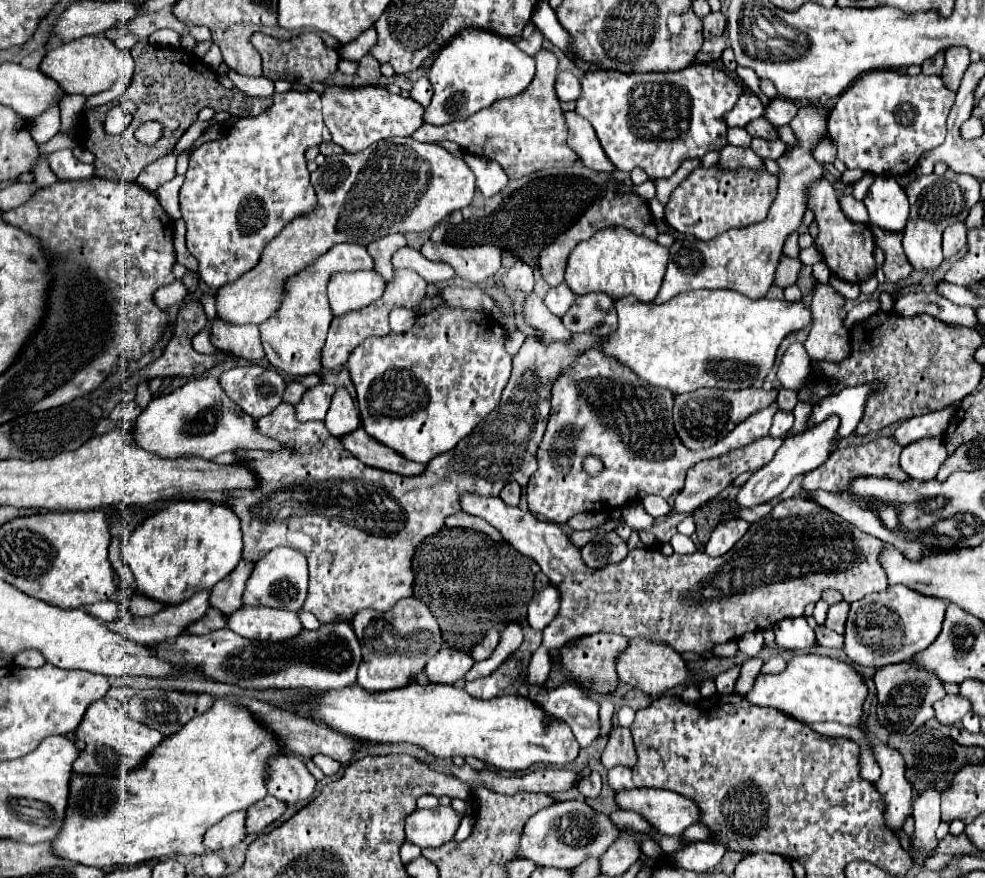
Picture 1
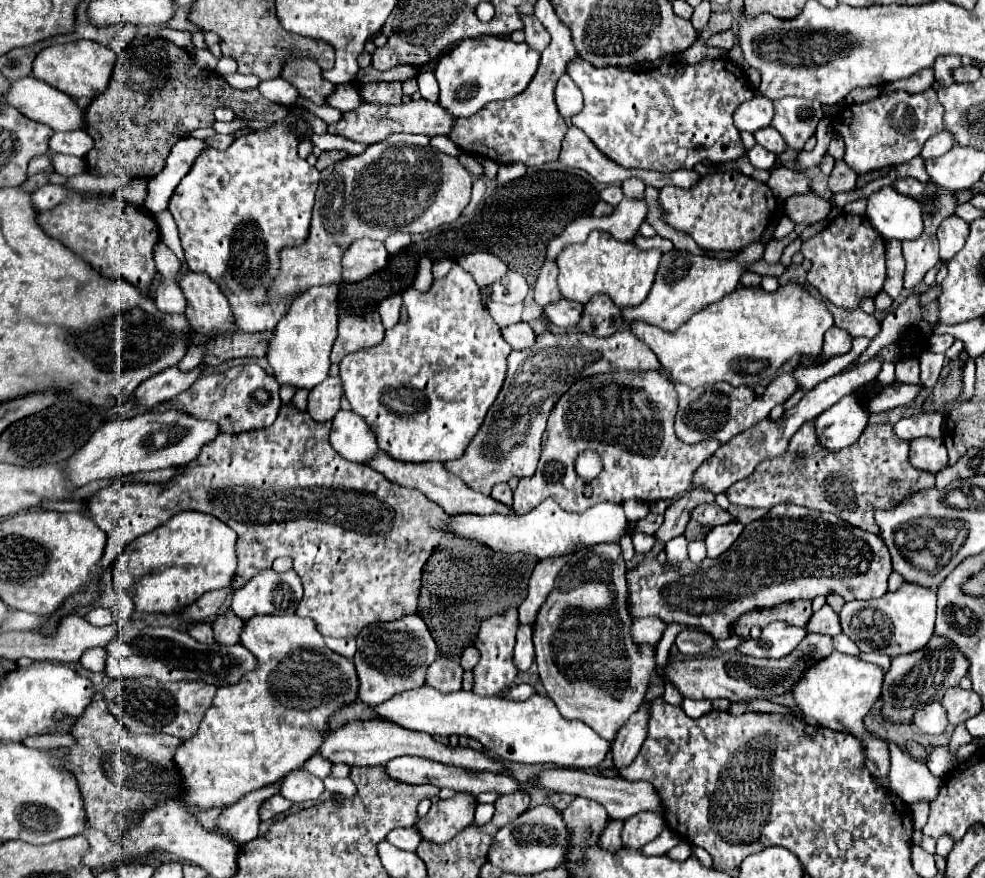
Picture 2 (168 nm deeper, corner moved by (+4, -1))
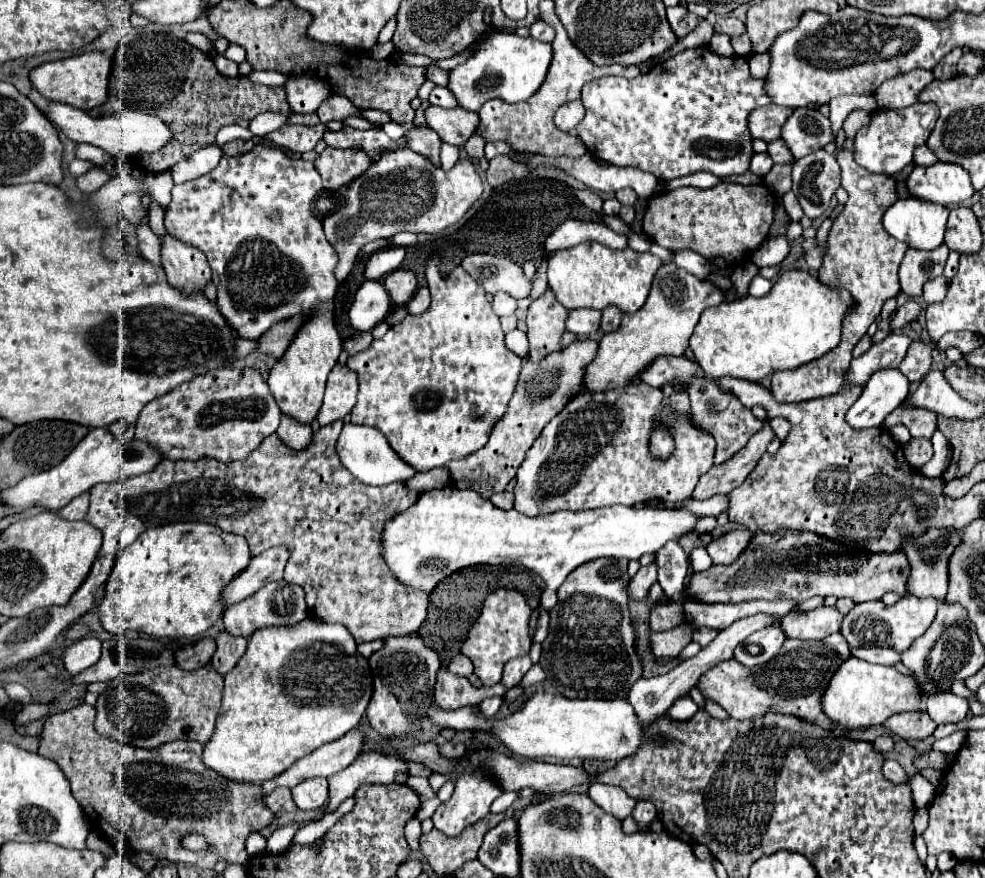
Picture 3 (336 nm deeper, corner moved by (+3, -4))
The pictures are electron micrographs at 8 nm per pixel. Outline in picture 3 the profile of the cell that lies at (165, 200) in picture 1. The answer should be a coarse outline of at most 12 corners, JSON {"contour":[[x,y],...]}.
{"contour":[[218,145],[194,151],[170,167],[174,185],[206,175],[218,165]]}

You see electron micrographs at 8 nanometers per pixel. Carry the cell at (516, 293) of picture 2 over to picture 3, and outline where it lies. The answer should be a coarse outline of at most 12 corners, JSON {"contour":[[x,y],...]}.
{"contour":[[500,291],[492,307],[500,317],[516,311],[516,299]]}

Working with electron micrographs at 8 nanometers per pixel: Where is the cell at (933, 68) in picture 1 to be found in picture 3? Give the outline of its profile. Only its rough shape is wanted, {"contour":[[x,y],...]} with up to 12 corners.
{"contour":[[915,69],[876,91],[878,107],[898,109],[918,101],[932,71]]}

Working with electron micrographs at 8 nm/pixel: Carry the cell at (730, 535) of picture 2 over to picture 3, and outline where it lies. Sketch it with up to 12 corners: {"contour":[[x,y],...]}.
{"contour":[[728,531],[706,547],[714,563],[732,563],[752,533]]}

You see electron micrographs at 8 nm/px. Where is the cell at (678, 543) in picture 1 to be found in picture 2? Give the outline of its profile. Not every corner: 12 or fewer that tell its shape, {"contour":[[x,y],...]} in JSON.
{"contour":[[703,540],[689,542],[689,560],[701,562],[707,556]]}

